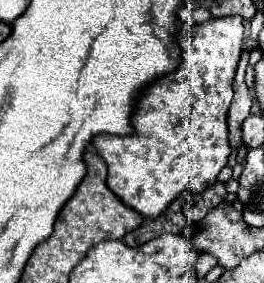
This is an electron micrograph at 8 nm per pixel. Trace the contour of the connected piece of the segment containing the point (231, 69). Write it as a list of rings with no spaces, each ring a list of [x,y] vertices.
[[[242,16],[210,18],[202,24],[182,24],[178,34],[178,44],[182,50],[182,64],[178,70],[164,74],[150,82],[136,98],[136,108],[130,116],[132,134],[110,136],[98,134],[92,146],[104,158],[108,166],[106,184],[112,192],[124,200],[126,206],[140,212],[146,218],[156,218],[164,212],[168,202],[178,198],[182,192],[202,192],[216,182],[218,172],[228,164],[228,124],[226,114],[232,100],[232,80],[242,54],[244,42],[244,20]]]

